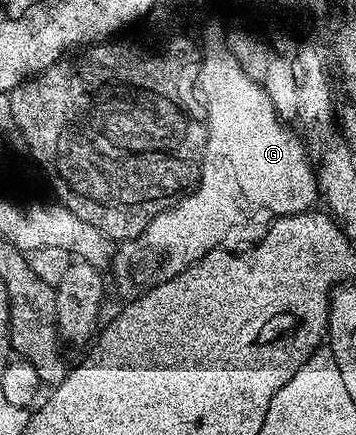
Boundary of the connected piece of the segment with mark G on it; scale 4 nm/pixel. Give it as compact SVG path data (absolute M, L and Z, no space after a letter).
M210 34L210 54L200 54L198 88L206 111L206 154L202 157L202 179L197 190L152 219L139 238L117 247L112 273L130 286L153 288L172 280L172 276L180 276L180 272L196 264L205 254L219 249L226 236L237 228L238 216L242 214L248 218L262 213L269 216L300 214L309 211L314 201L319 201L316 166L306 155L307 143L278 117L268 92L252 80L248 72L238 74L241 64L234 66L236 56L230 58L232 52L226 54L227 51L218 46L218 34Z

